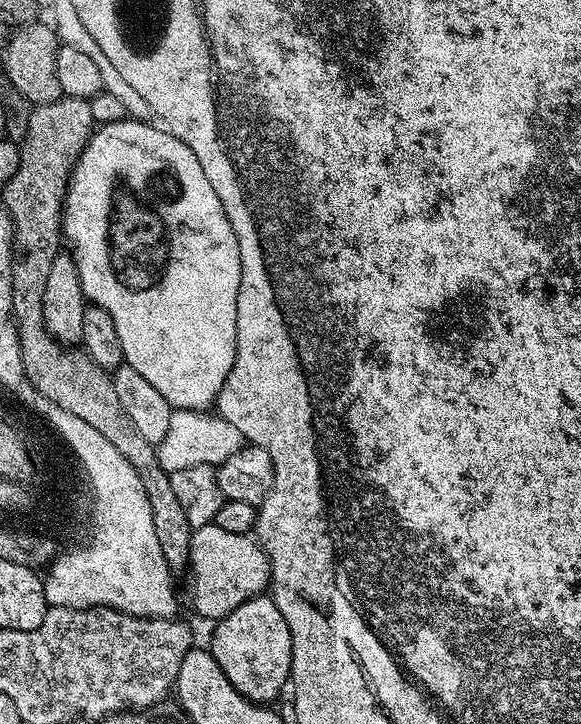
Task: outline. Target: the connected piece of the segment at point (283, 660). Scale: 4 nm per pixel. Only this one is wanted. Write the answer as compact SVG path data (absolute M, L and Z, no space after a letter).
M261 594L242 602L242 606L215 621L213 628L211 654L234 690L255 704L268 706L279 701L280 691L285 691L292 675L292 635L271 595Z

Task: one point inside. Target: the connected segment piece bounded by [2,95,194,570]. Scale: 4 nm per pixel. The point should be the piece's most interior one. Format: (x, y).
(58, 132)

